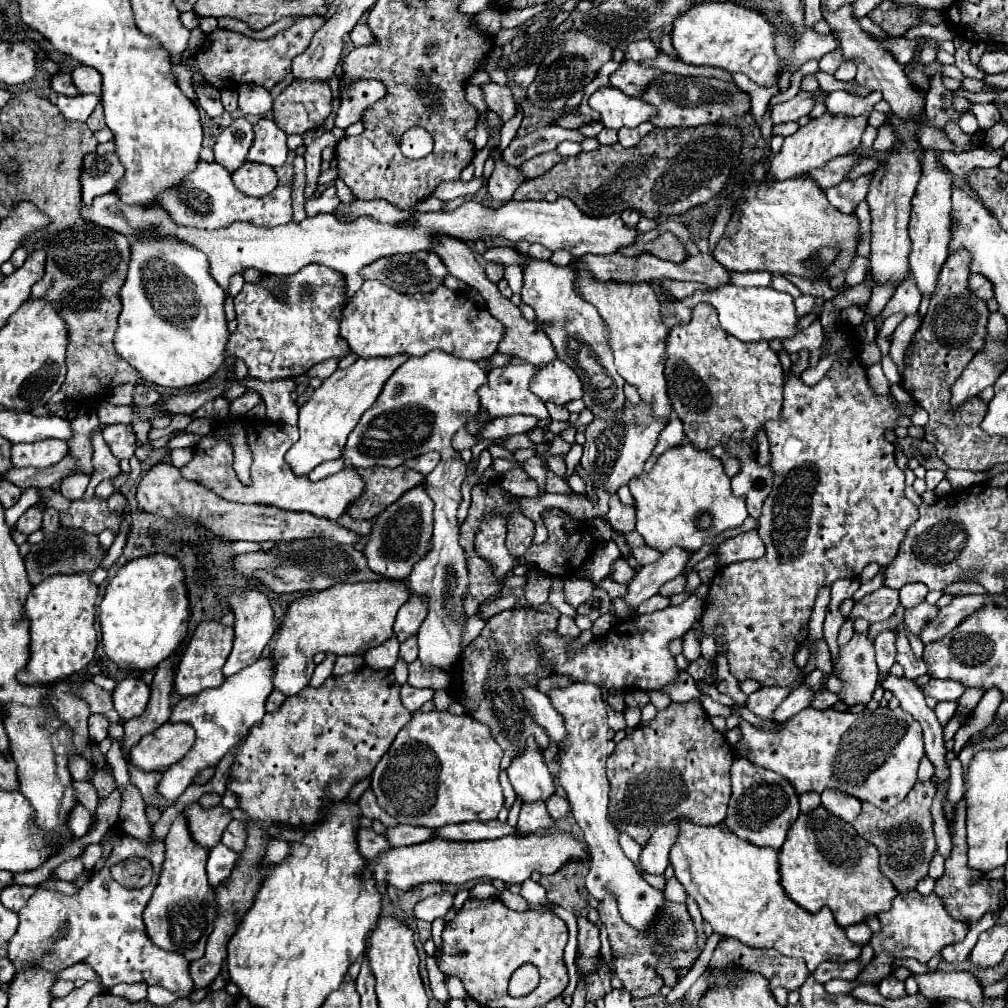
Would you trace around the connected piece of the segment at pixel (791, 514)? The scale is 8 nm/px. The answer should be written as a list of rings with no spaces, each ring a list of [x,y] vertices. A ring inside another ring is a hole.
[[[837,326],[823,334],[823,346],[829,342],[829,354],[839,354],[839,358],[815,386],[807,386],[801,376],[785,372],[781,418],[767,422],[773,490],[763,504],[757,528],[765,544],[765,556],[717,570],[701,618],[705,636],[727,638],[731,674],[737,680],[753,678],[763,686],[785,688],[801,674],[793,664],[793,656],[807,638],[807,624],[817,590],[831,586],[839,578],[859,578],[861,570],[871,562],[889,566],[897,556],[907,528],[919,516],[917,506],[905,498],[905,474],[895,464],[895,446],[885,438],[887,430],[897,428],[899,416],[911,416],[915,412],[917,402],[893,404],[891,396],[873,392],[867,382],[867,370],[859,360],[859,344],[851,342],[855,336],[849,328]]]

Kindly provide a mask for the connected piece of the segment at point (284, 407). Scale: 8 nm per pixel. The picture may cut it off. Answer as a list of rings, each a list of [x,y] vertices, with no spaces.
[[[253,378],[239,380],[243,386],[257,390],[263,396],[263,402],[267,406],[267,412],[271,412],[273,422],[283,422],[297,426],[297,404],[291,398],[291,392],[295,390],[293,380],[275,380],[275,382],[259,382]]]

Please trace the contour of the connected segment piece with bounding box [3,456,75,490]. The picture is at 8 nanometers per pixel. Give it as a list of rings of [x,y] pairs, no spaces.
[[[67,456],[55,466],[49,466],[47,470],[35,470],[35,468],[13,468],[3,478],[13,482],[19,488],[51,488],[53,484],[61,482],[65,476],[69,476],[75,470],[75,458]]]

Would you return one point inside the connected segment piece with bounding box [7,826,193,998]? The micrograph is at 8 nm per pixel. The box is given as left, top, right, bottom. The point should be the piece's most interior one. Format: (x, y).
(101, 925)

